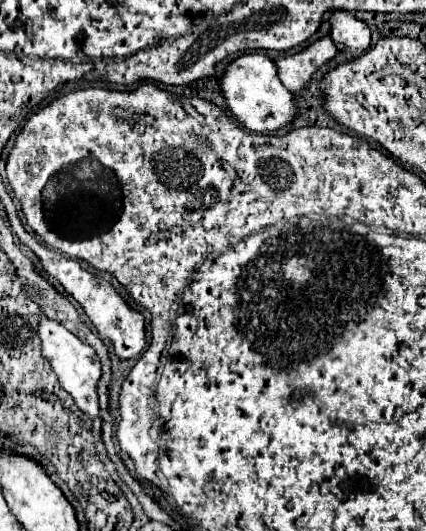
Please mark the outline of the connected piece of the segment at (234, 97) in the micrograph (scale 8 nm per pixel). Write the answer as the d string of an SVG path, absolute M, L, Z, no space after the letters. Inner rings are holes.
M261 53L239 55L227 65L223 77L219 79L219 87L233 117L251 131L271 133L293 121L293 115L295 115L295 105L291 99L293 95L281 85L275 71L275 63L267 55L261 55Z

